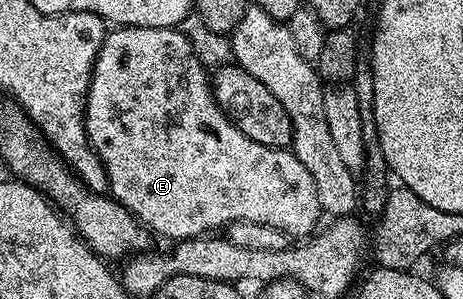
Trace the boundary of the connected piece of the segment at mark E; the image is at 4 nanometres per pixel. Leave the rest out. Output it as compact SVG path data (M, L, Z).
M114 27L107 32L104 43L98 52L98 58L92 71L90 90L86 96L86 134L90 146L96 151L98 158L104 163L108 175L109 196L118 201L134 218L151 234L173 239L201 237L207 231L218 231L233 221L251 221L252 223L268 223L268 227L276 227L284 231L291 239L306 239L319 228L318 217L323 216L320 199L316 195L316 183L312 183L312 175L304 168L304 163L296 159L289 148L262 146L242 134L233 124L226 110L218 105L214 97L211 74L206 74L207 66L203 64L190 38L181 28L161 29L160 27Z

